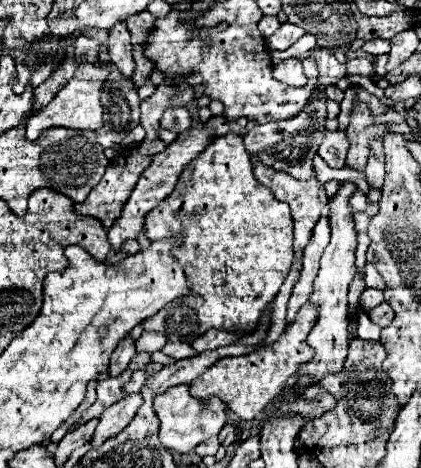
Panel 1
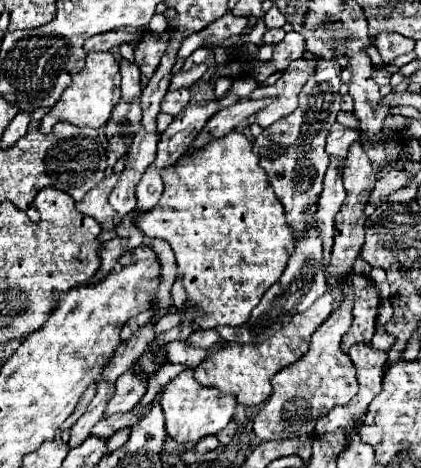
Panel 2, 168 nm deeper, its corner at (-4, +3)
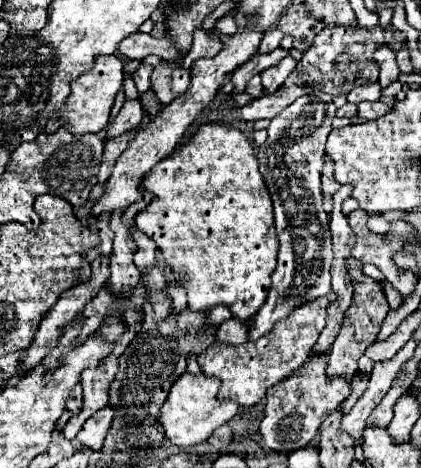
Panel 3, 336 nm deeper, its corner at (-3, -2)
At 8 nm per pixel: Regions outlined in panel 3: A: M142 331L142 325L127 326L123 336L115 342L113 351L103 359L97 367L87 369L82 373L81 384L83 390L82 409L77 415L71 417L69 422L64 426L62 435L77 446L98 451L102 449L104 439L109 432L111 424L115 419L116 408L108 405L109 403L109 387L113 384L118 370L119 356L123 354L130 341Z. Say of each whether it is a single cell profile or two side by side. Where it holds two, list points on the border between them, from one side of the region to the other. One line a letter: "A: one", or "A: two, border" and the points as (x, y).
A: two, border (107, 404), (99, 408), (82, 425), (74, 437), (75, 442)

